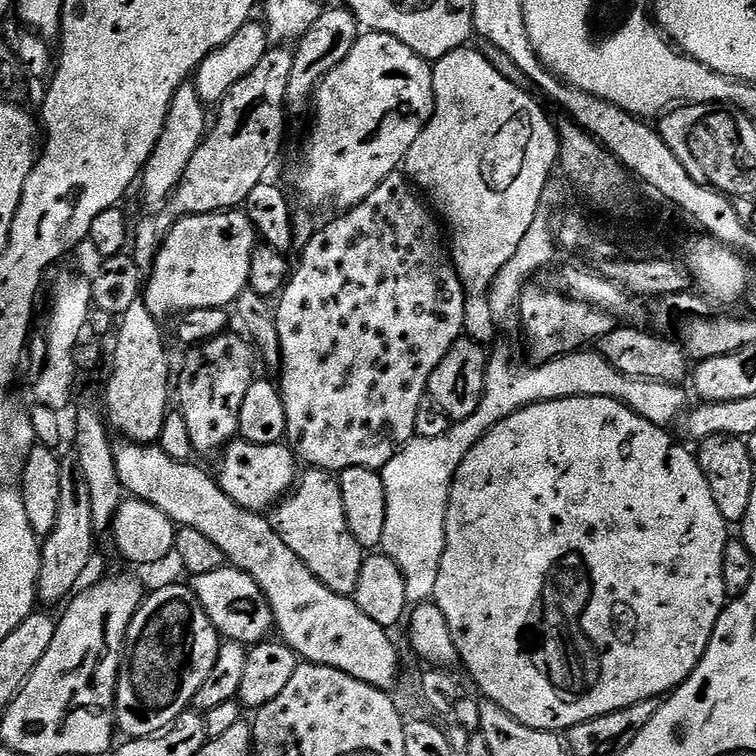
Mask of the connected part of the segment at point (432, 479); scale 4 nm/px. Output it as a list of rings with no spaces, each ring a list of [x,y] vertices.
[[[500,348],[488,357],[488,368],[484,372],[484,393],[478,402],[478,408],[470,414],[470,418],[457,420],[438,438],[422,438],[416,436],[401,448],[390,462],[380,472],[386,494],[386,526],[382,530],[380,548],[383,555],[389,556],[404,575],[406,594],[409,601],[428,602],[436,595],[438,570],[442,562],[442,554],[446,546],[446,510],[448,509],[448,491],[452,488],[452,480],[456,476],[458,466],[466,458],[466,454],[473,446],[487,434],[498,422],[502,422],[510,414],[528,404],[540,404],[543,400],[561,400],[571,396],[601,396],[618,400],[634,410],[646,422],[656,424],[660,429],[667,429],[667,424],[672,424],[685,415],[683,387],[674,384],[663,384],[657,380],[635,380],[626,374],[618,374],[610,362],[596,350],[581,350],[571,352],[569,356],[560,356],[557,360],[537,363],[536,368],[529,372],[516,372],[512,376],[512,356],[506,349]]]

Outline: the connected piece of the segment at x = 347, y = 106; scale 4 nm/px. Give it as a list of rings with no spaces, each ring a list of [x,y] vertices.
[[[365,31],[356,39],[354,50],[350,50],[346,59],[338,66],[334,66],[334,70],[330,70],[330,74],[326,74],[326,78],[321,80],[316,88],[314,108],[315,104],[316,121],[312,124],[312,137],[308,140],[308,153],[305,154],[304,161],[300,164],[300,173],[296,176],[296,188],[300,191],[301,198],[309,204],[305,204],[309,209],[317,210],[316,208],[324,208],[327,204],[333,204],[334,207],[340,208],[336,210],[347,210],[356,204],[361,204],[370,194],[374,194],[378,185],[390,173],[397,171],[403,165],[410,146],[414,146],[418,134],[422,134],[422,130],[428,125],[428,120],[436,108],[436,95],[432,89],[432,64],[414,50],[410,50],[410,46],[398,42],[398,38],[394,38],[390,34]]]

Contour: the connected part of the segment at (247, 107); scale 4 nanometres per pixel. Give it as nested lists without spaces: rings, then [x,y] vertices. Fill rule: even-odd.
[[[272,46],[266,54],[262,54],[262,62],[258,62],[258,66],[254,66],[254,70],[250,70],[250,74],[246,74],[246,78],[237,82],[220,101],[220,113],[214,116],[214,123],[209,127],[198,150],[194,150],[194,156],[190,158],[190,164],[186,166],[166,210],[148,214],[145,220],[140,220],[137,224],[135,221],[134,231],[130,236],[130,255],[141,274],[151,273],[156,255],[160,253],[160,247],[168,237],[168,229],[175,221],[183,220],[186,216],[239,209],[247,201],[250,190],[254,190],[254,186],[258,186],[267,177],[264,175],[267,174],[272,159],[279,154],[280,143],[284,140],[284,112],[286,113],[288,99],[290,66],[294,66],[292,53],[291,47]]]

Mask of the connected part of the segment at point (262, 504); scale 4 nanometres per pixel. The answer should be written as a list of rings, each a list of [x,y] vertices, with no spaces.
[[[242,439],[229,442],[220,460],[218,483],[222,491],[238,506],[251,512],[267,513],[277,502],[293,491],[298,479],[298,461],[287,443],[255,444]]]

